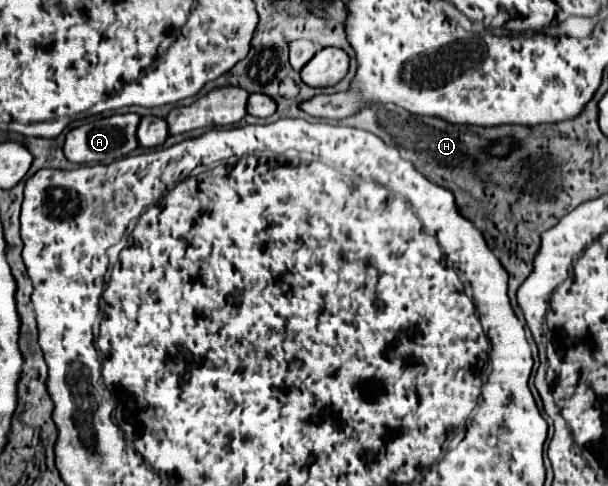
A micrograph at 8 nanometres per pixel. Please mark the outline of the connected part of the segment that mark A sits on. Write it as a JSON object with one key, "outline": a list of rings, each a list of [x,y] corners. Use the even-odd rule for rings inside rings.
{"outline":[[[123,113],[123,115],[111,115],[111,117],[99,117],[89,123],[83,123],[67,133],[63,153],[71,163],[83,165],[83,163],[111,163],[119,157],[129,155],[133,149],[137,149],[137,125],[139,125],[137,113]]]}

